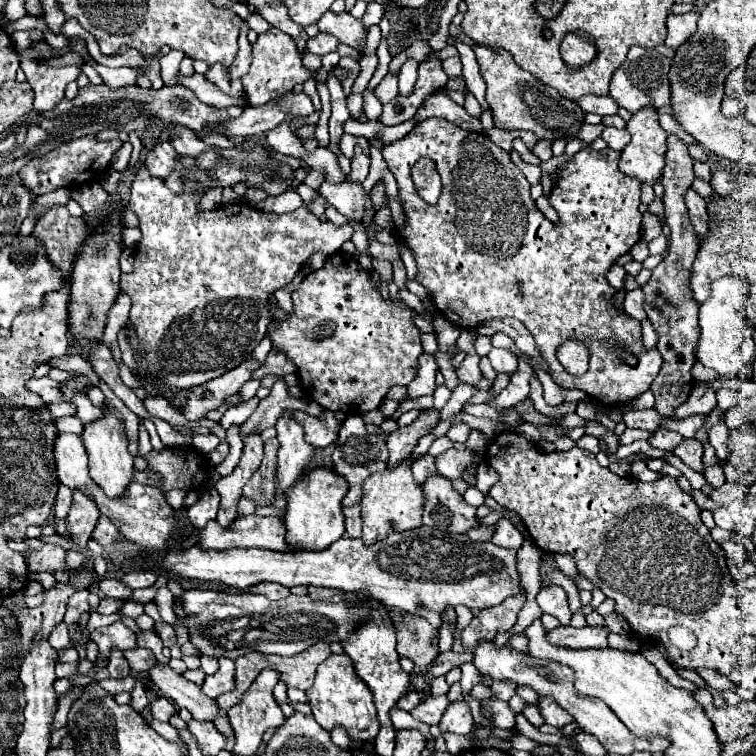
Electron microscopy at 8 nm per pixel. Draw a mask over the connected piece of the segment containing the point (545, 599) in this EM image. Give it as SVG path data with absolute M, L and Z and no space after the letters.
M546 587L536 595L536 601L540 609L552 617L556 617L562 625L570 625L570 609L568 609L568 597L562 587Z

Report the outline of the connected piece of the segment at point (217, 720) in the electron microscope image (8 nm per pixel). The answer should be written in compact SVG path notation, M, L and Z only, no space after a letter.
M156 661L148 671L150 681L178 707L186 707L194 719L198 721L212 721L220 733L228 737L226 751L232 753L232 727L228 723L228 715L220 715L216 711L216 701L206 697L198 685L186 681L182 675L174 673L168 665Z

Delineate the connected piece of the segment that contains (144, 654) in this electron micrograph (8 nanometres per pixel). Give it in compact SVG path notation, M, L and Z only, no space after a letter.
M142 647L124 653L124 657L128 659L128 665L132 669L132 673L144 673L148 669L148 665L152 663L150 661L150 653L152 653L150 649L142 649Z

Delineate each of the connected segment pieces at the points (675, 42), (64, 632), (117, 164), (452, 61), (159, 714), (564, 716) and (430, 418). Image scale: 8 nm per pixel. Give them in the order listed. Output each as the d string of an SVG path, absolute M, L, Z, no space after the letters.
M694 11L684 13L684 15L668 15L666 19L668 35L664 43L672 49L678 49L682 43L690 39L690 35L696 33L696 21L698 21L698 13Z
M58 623L56 629L50 635L50 645L58 651L70 647L70 635L68 635L68 627L64 627L64 623Z
M122 145L120 151L114 153L112 161L110 161L110 169L122 173L124 167L128 167L128 161L130 161L130 153L132 153L132 145Z
M448 57L442 61L442 69L446 71L448 77L458 77L462 75L462 63L460 63L460 57Z
M158 697L150 703L150 711L154 715L154 719L160 719L160 721L170 721L172 715L176 715L176 707L166 699L166 697Z
M542 697L540 703L538 703L538 709L540 709L544 721L548 725L552 725L552 727L564 727L564 725L568 725L568 723L574 721L572 715L568 715L562 707L558 707L554 699L544 699Z
M428 409L428 411L422 411L412 425L402 427L396 433L388 435L388 451L390 451L388 469L396 467L404 457L408 457L410 451L416 447L418 439L426 435L428 429L434 427L436 423L438 423L438 413L434 409Z

